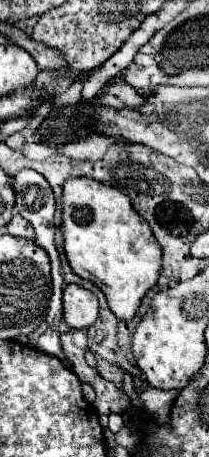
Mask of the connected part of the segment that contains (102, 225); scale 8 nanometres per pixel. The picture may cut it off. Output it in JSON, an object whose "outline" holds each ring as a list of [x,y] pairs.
{"outline":[[[89,177],[67,179],[63,183],[61,231],[71,269],[103,289],[111,311],[119,319],[133,319],[143,297],[159,279],[163,251],[151,233],[149,223],[133,209],[131,199],[119,189],[101,185]]]}

